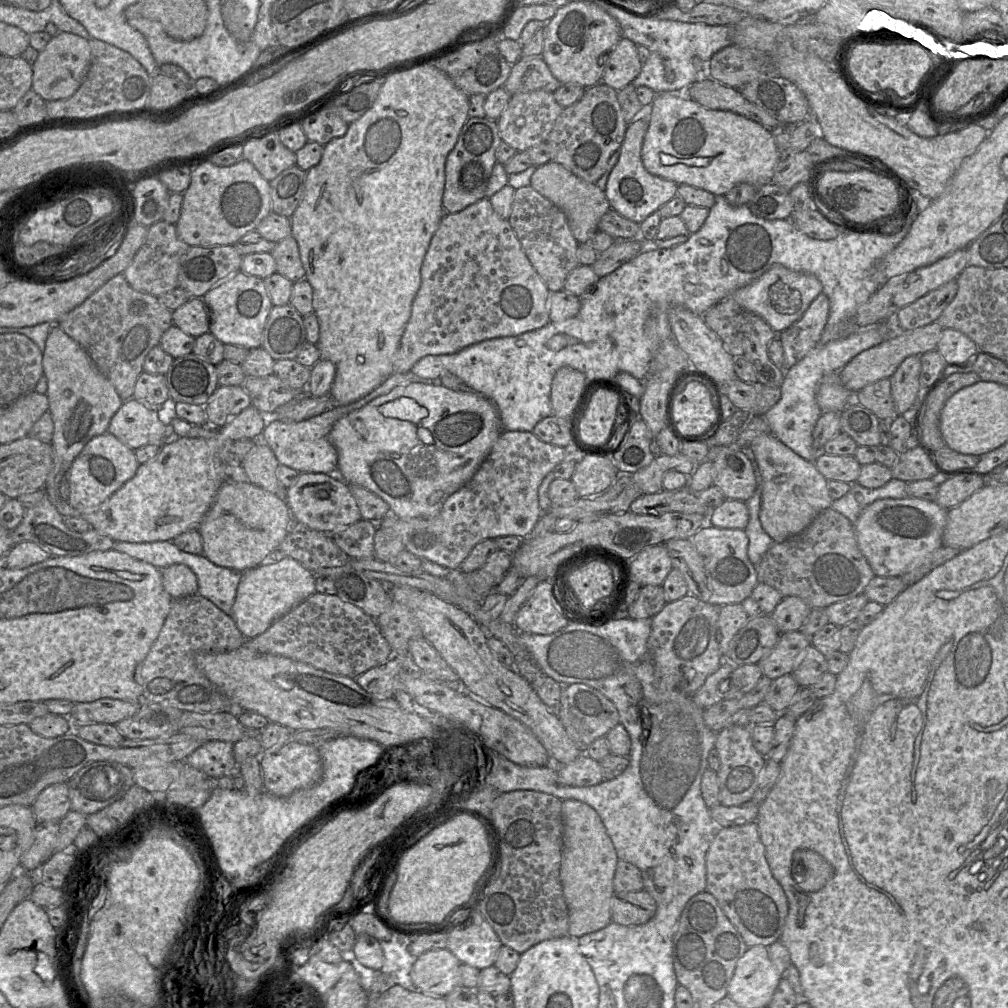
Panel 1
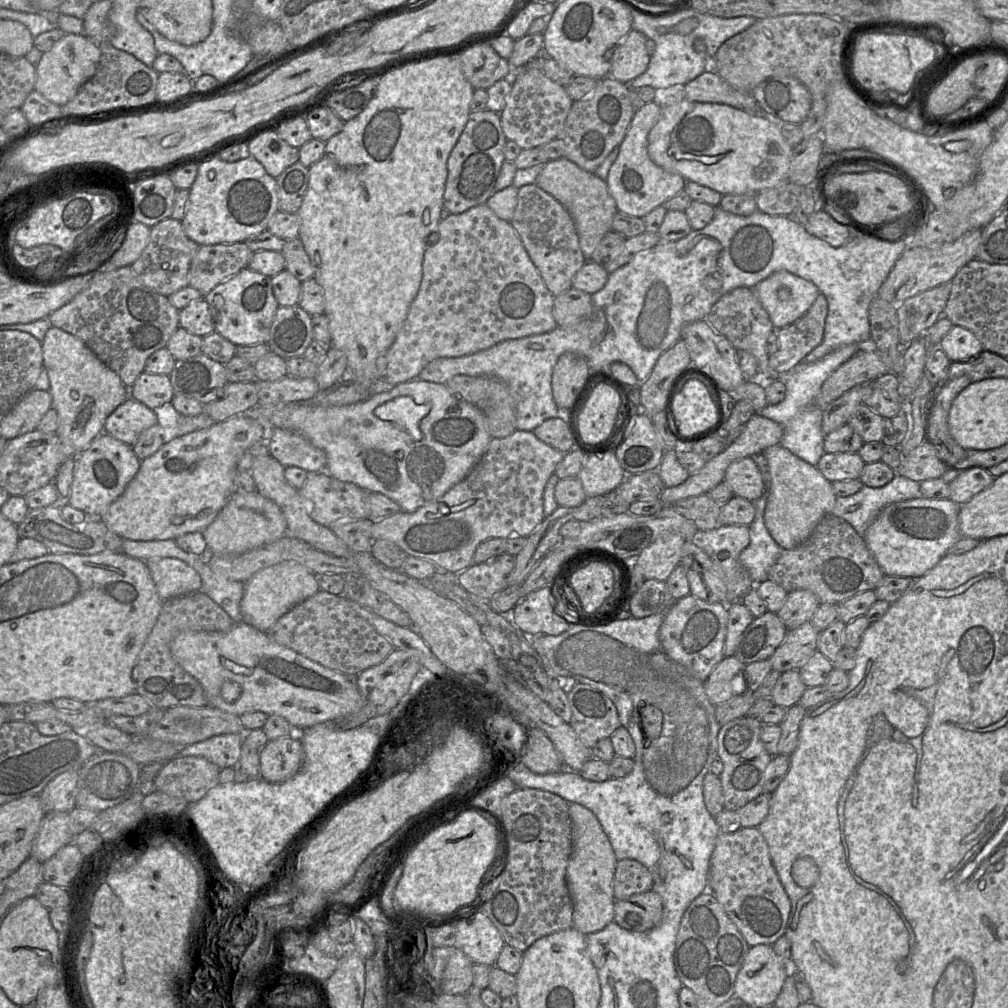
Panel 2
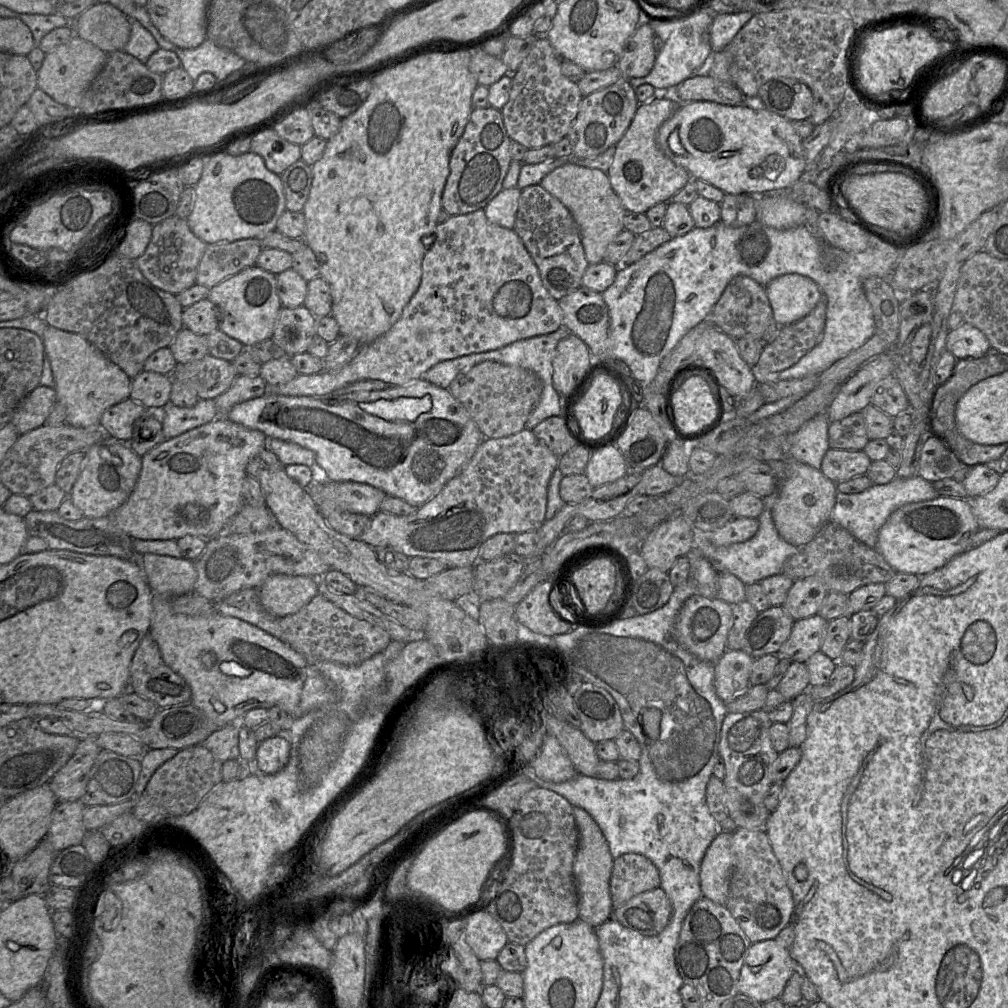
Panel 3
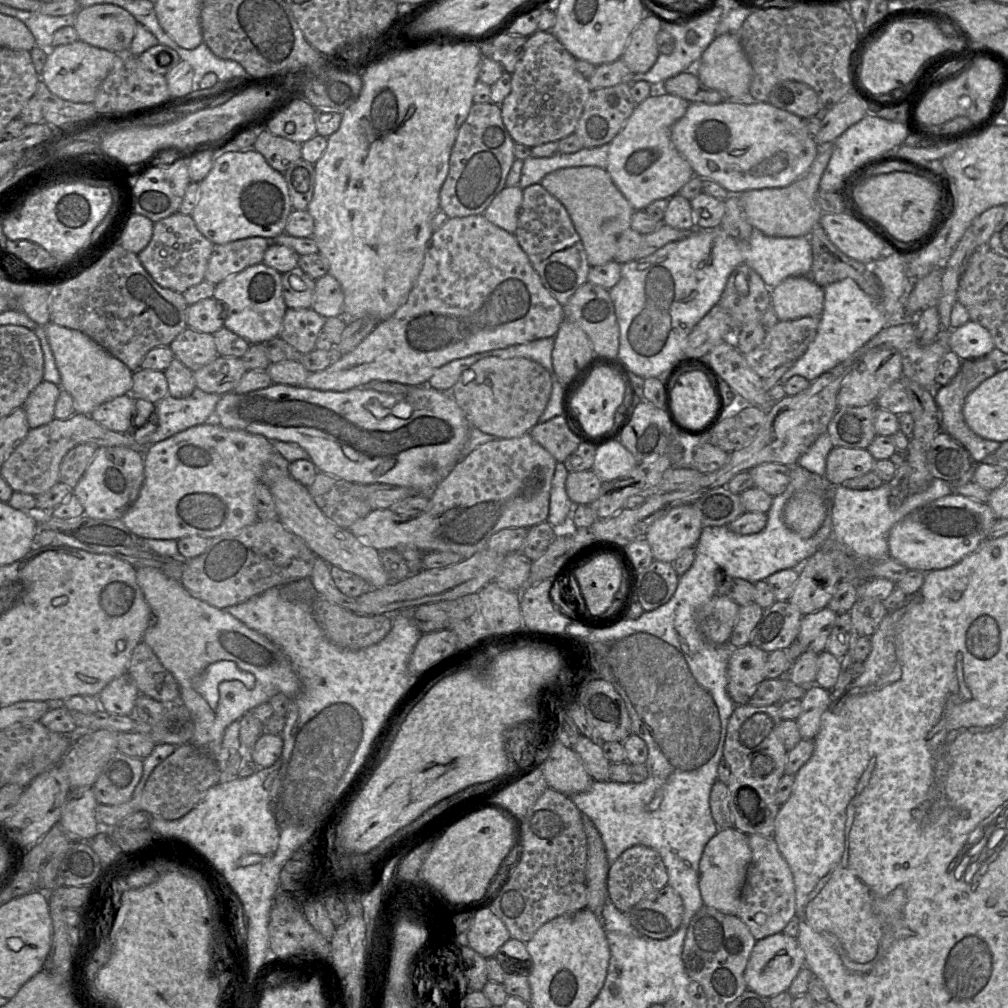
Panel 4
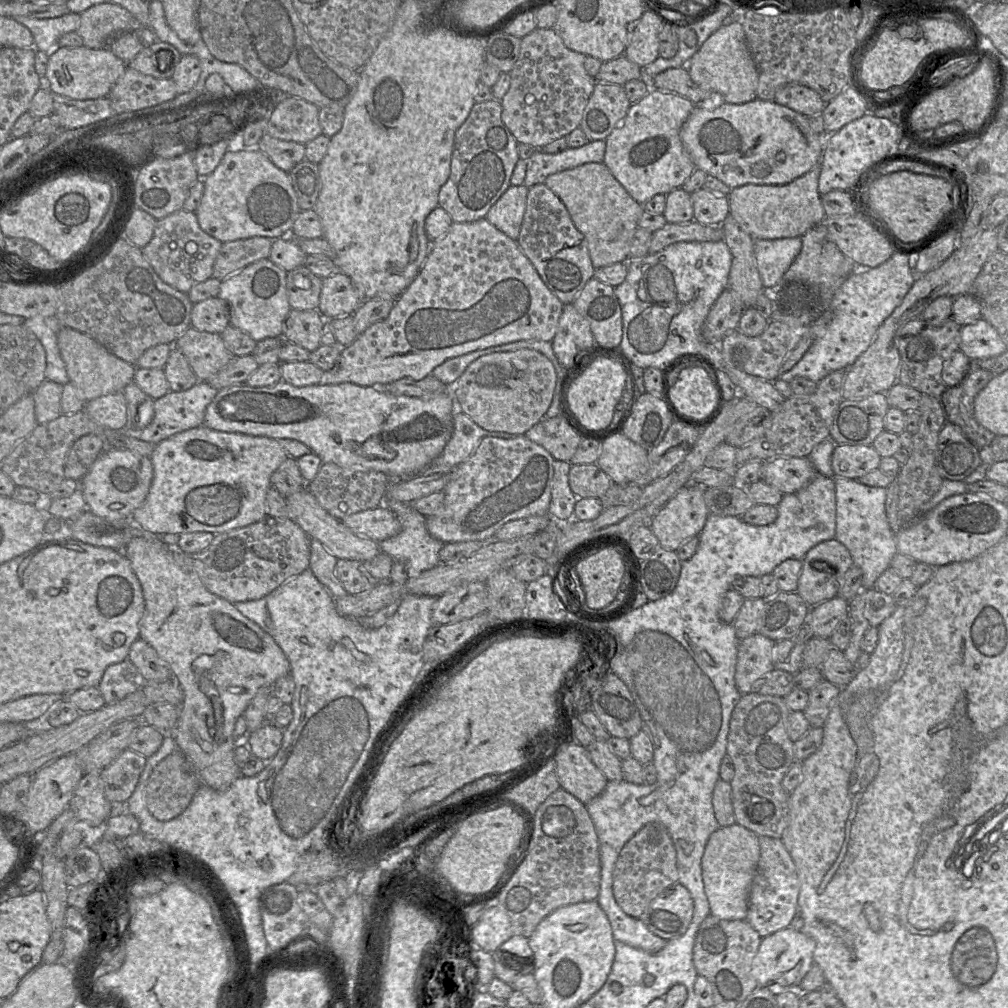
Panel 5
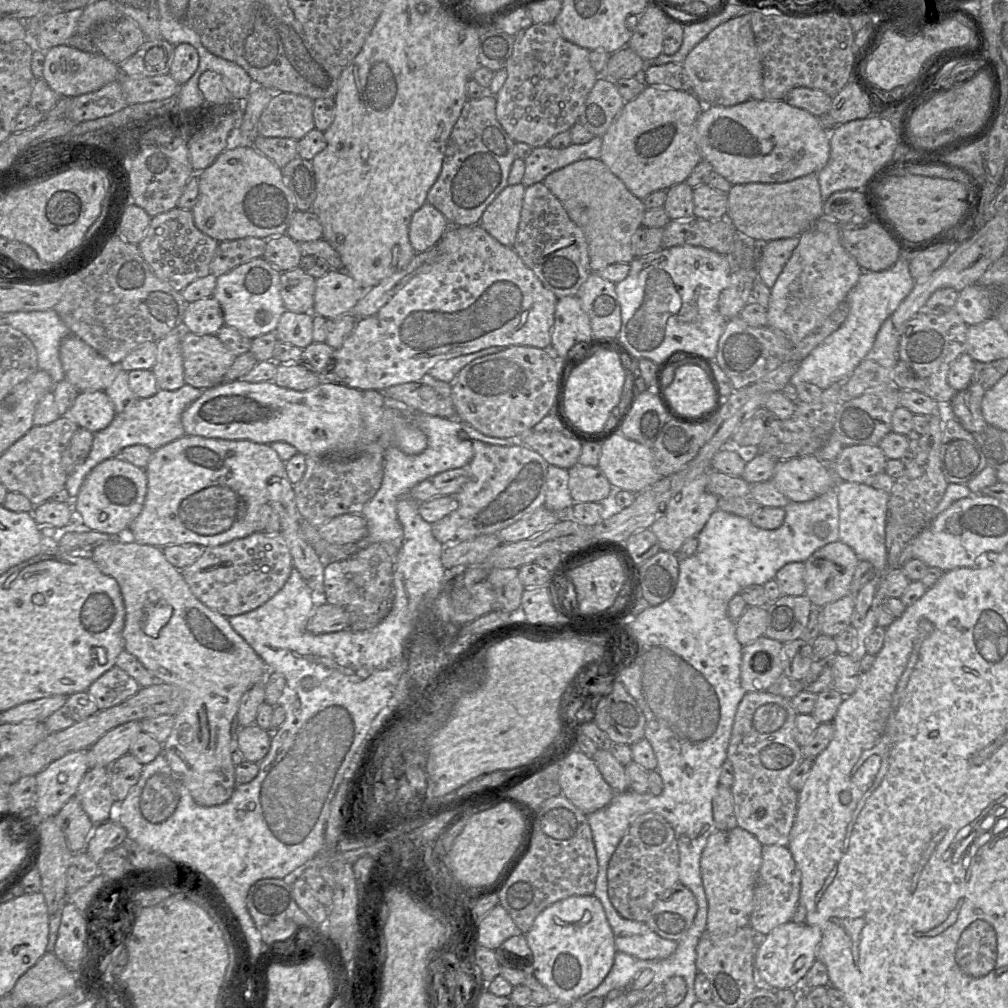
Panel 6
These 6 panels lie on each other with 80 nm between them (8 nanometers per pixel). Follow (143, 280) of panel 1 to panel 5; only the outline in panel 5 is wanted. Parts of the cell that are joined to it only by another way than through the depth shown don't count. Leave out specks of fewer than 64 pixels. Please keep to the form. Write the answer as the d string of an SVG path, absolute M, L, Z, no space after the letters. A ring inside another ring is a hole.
M181 209L156 220L153 237L141 251L162 281L182 293L188 293L194 285L212 277L221 245L222 242L200 228L195 212Z

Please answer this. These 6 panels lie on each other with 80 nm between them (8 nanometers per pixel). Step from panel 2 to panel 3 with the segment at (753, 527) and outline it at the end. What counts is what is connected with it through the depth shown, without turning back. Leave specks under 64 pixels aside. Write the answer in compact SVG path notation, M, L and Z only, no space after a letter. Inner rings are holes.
M776 489L769 496L762 499L763 511L758 517L758 531L749 540L728 546L715 546L707 537L698 537L698 534L696 534L696 544L694 548L697 548L701 555L711 563L717 563L731 574L735 575L745 585L759 583L767 577L781 573L784 562L790 556L796 554L799 548L784 541L774 525L772 508L778 498L779 490Z

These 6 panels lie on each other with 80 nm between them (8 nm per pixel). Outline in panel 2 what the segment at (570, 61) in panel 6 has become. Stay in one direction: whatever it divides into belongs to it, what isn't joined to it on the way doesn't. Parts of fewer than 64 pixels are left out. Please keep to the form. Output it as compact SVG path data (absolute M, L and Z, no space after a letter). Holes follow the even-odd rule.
M525 66L521 69L512 69L512 90L499 114L502 130L507 140L515 142L521 149L541 147L556 139L562 131L573 102L565 88L547 78L540 69L525 69Z

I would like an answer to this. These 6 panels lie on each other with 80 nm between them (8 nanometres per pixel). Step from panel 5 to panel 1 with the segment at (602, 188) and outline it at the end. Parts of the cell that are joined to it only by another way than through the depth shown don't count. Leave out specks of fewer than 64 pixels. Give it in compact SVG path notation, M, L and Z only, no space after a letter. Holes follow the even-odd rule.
M550 161L536 168L530 186L561 209L569 223L572 235L579 243L585 243L598 231L598 222L611 209L606 194L596 183L587 182L563 165Z

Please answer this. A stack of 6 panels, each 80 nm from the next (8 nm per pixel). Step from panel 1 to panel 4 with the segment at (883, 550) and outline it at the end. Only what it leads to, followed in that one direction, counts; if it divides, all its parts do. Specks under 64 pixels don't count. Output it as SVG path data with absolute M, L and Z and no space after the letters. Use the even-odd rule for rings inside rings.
M949 494L920 506L898 521L888 535L889 555L908 570L925 573L959 563L988 538L997 520L991 507L960 494Z

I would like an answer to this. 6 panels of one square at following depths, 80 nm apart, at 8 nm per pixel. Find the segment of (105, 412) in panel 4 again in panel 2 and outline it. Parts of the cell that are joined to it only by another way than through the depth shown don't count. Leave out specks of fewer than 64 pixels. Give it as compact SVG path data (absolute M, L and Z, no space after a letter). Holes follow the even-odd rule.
M129 396L107 417L104 433L132 447L143 431L157 424L155 411Z

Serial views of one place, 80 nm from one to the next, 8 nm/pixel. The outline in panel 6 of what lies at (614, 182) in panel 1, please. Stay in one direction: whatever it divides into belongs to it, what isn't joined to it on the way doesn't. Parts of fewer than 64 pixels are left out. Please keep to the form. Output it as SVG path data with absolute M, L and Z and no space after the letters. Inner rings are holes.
M646 86L638 97L625 103L602 137L600 160L641 200L654 191L667 191L673 185L685 182L702 161L697 145L697 121L704 111L704 106L693 92Z

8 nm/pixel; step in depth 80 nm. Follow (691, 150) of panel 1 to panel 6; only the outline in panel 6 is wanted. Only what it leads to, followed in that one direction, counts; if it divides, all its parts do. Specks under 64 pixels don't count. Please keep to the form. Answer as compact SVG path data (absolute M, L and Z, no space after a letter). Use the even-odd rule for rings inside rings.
M751 100L730 107L705 105L704 111L697 121L697 145L702 160L709 162L712 165L713 170L723 176L732 185L747 183L784 183L792 181L811 173L819 173L819 171L826 166L830 157L830 133L821 126L818 117L804 109L791 106L783 100Z

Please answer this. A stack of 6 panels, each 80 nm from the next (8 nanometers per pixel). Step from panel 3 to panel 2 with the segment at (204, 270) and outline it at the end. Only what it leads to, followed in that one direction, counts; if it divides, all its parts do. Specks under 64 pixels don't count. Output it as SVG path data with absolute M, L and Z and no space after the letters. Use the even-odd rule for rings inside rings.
M244 242L199 246L188 272L188 285L202 295L248 267L254 252Z

